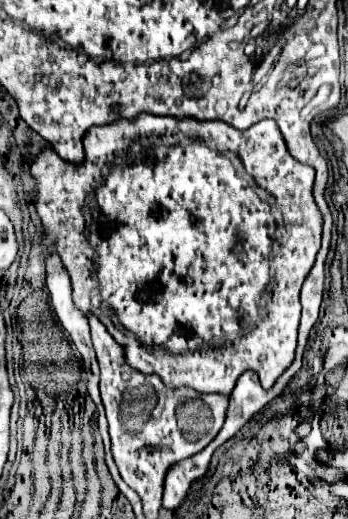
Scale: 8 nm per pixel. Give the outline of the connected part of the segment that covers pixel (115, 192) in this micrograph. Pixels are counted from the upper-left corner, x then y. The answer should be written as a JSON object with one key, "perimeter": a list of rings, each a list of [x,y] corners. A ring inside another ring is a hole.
{"perimeter":[[[140,114],[136,116],[136,120],[120,118],[104,126],[92,126],[84,134],[84,160],[80,164],[62,160],[52,148],[42,150],[30,164],[30,176],[36,182],[36,188],[32,190],[32,202],[44,226],[44,258],[48,258],[50,250],[56,250],[56,254],[60,256],[72,280],[72,298],[76,308],[82,310],[82,282],[84,278],[88,278],[88,260],[94,260],[98,292],[96,296],[92,296],[92,304],[96,304],[96,308],[102,308],[104,300],[112,322],[130,332],[124,332],[124,340],[116,340],[124,346],[126,364],[142,374],[160,376],[164,386],[172,390],[188,386],[200,394],[224,396],[232,394],[236,380],[246,370],[256,372],[262,388],[270,390],[280,374],[294,362],[300,322],[300,288],[314,266],[324,224],[312,194],[314,174],[316,170],[312,166],[300,164],[290,156],[284,136],[276,128],[274,120],[262,120],[248,130],[238,130],[220,120],[200,122],[194,118],[180,120],[152,114]],[[167,136],[196,136],[200,140],[194,138],[186,144],[158,146],[167,144]],[[144,137],[152,138],[154,144],[144,144],[144,140],[141,140]],[[204,140],[218,152],[208,148]],[[124,144],[132,146],[128,148],[128,152],[118,154],[108,164],[104,182],[96,188],[104,160],[108,160],[108,156],[112,156],[116,148],[124,148]],[[230,152],[236,152],[246,170],[256,178],[256,184],[276,198],[282,216],[280,213],[272,215],[270,204],[256,194],[254,184],[238,176],[232,160],[224,156]],[[92,188],[96,188],[96,192],[92,194],[92,200],[96,200],[96,210],[100,212],[100,216],[104,216],[104,220],[98,220],[100,226],[96,226],[96,242],[92,240],[92,236],[88,236],[94,252],[86,244],[86,238],[82,234],[84,216],[80,212],[80,206]],[[270,252],[276,280],[272,294],[268,296],[266,316],[262,320],[258,306],[262,294],[270,292]],[[98,294],[102,296],[102,300],[98,300]]]}

